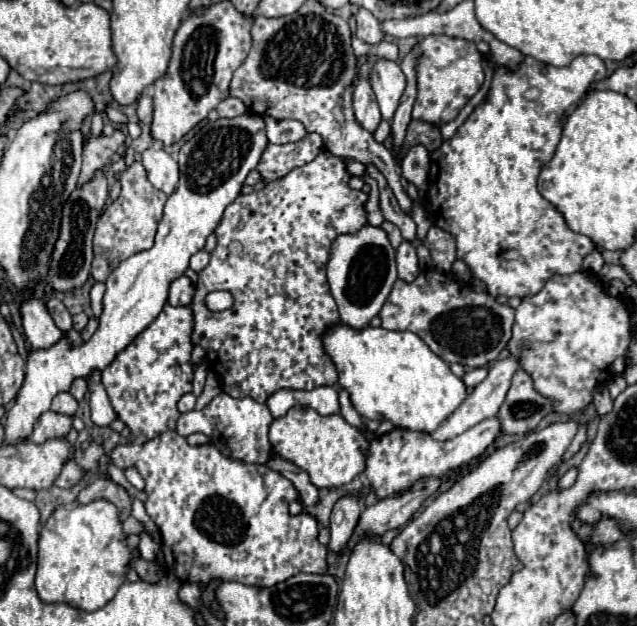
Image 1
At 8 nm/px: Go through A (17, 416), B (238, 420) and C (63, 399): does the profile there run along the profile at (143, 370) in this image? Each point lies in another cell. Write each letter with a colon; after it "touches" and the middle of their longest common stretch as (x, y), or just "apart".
A: touches (134, 338)
B: touches (176, 421)
C: apart

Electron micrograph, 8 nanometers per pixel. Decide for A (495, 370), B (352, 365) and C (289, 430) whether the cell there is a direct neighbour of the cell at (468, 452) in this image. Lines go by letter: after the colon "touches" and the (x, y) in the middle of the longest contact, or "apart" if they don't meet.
A: touches (461, 432)
B: touches (413, 430)
C: touches (365, 457)

